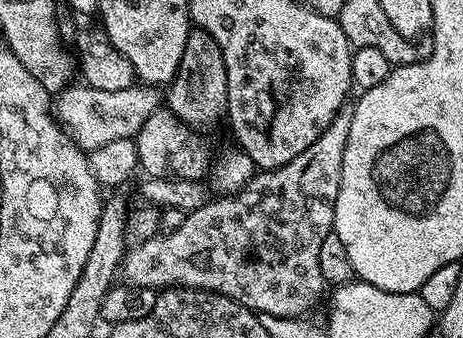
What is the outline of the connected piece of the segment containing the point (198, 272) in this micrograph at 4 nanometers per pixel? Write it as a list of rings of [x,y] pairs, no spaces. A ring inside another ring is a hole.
[[[344,107],[337,111],[333,123],[317,138],[312,145],[305,147],[297,159],[289,159],[276,169],[265,169],[256,172],[248,181],[243,184],[242,189],[234,195],[219,195],[214,199],[208,199],[201,207],[197,207],[191,213],[188,213],[185,223],[181,223],[179,229],[169,229],[160,231],[154,237],[145,239],[140,245],[130,246],[123,254],[123,263],[121,266],[121,281],[124,285],[133,287],[145,287],[162,291],[164,289],[174,289],[182,287],[185,289],[210,289],[212,293],[220,293],[229,299],[239,301],[245,308],[254,311],[256,314],[268,313],[274,317],[294,317],[296,319],[307,315],[307,312],[319,301],[319,296],[325,290],[325,282],[321,275],[321,243],[333,232],[335,224],[335,200],[337,191],[341,187],[341,163],[343,162],[343,152],[345,143],[349,143],[349,123],[351,122],[351,109]]]

